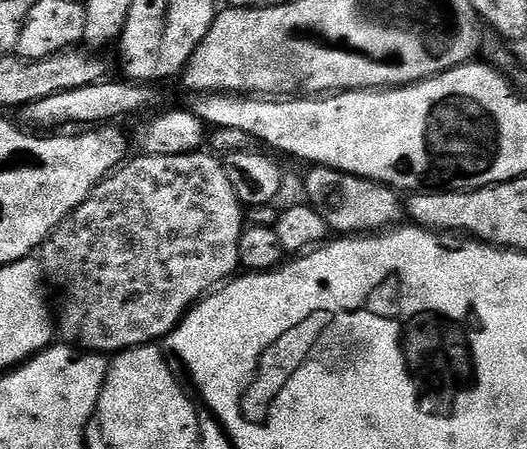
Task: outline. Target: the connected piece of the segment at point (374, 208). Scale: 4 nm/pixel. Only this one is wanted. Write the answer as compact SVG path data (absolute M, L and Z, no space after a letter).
M311 166L303 181L306 190L305 202L329 225L331 232L342 237L381 233L404 219L404 199L393 187L386 187L364 177L356 177L352 173L337 171L331 167Z

